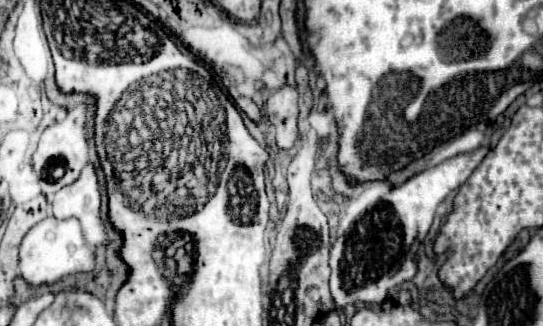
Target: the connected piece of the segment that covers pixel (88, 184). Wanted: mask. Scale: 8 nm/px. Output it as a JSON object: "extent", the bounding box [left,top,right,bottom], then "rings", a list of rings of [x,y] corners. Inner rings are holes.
{"extent":[51,164,109,246],"rings":[[[87,164],[73,184],[57,190],[51,206],[55,218],[77,218],[89,244],[105,246],[109,242],[101,220],[101,192],[93,164]]]}

